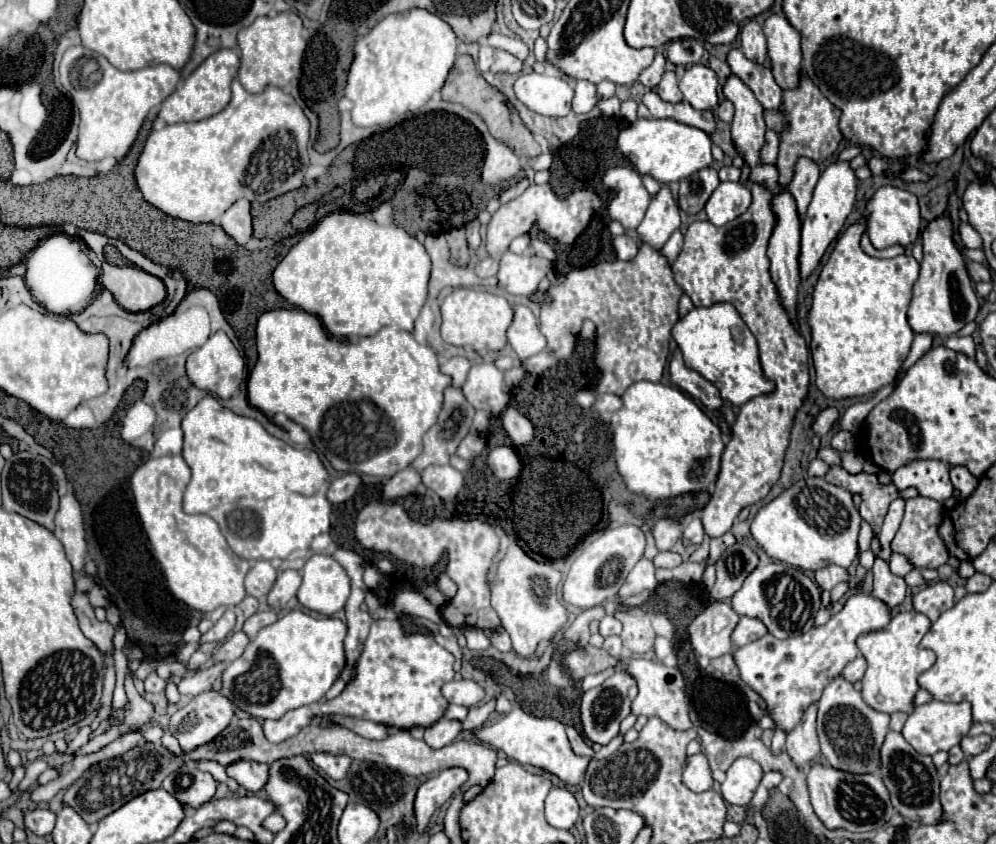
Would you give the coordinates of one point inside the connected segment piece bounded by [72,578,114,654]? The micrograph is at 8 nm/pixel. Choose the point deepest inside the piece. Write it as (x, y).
(100, 633)

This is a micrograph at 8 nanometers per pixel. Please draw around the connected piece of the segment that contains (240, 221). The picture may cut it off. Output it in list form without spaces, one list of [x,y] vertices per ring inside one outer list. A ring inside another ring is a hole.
[[[238,200],[234,202],[220,220],[226,234],[230,234],[238,244],[246,244],[252,240],[252,216],[250,216],[250,202]]]

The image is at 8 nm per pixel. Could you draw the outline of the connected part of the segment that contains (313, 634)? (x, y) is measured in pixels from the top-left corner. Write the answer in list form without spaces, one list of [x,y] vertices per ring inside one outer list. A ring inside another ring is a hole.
[[[290,610],[274,624],[262,628],[244,654],[226,666],[222,674],[222,692],[234,706],[254,718],[278,720],[292,708],[318,702],[340,678],[340,672],[346,666],[344,638],[344,620]]]

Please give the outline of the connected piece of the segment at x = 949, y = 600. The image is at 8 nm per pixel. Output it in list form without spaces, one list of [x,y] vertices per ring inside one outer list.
[[[946,582],[926,584],[918,594],[914,594],[912,606],[916,612],[926,614],[934,622],[942,612],[954,606],[954,590]]]

